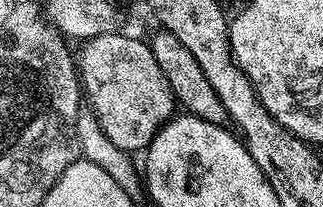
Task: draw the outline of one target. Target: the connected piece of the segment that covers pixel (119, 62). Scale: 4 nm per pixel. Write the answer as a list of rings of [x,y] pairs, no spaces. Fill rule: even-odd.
[[[102,34],[82,43],[77,69],[86,105],[95,114],[105,136],[119,149],[146,151],[155,133],[171,121],[177,110],[175,93],[143,38],[123,34]]]

